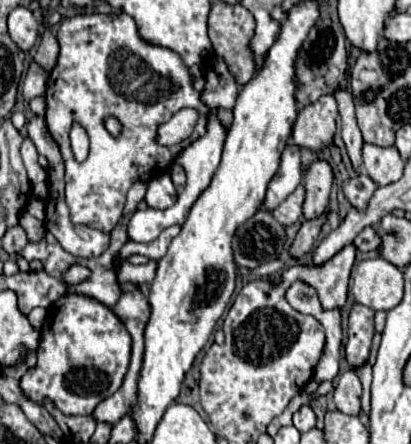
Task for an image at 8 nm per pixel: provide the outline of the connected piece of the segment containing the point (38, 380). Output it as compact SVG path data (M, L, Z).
M64 294L48 308L36 350L38 364L24 374L20 386L38 404L48 396L66 416L92 414L102 400L122 386L130 364L130 346L132 338L126 326L108 306L84 294Z

